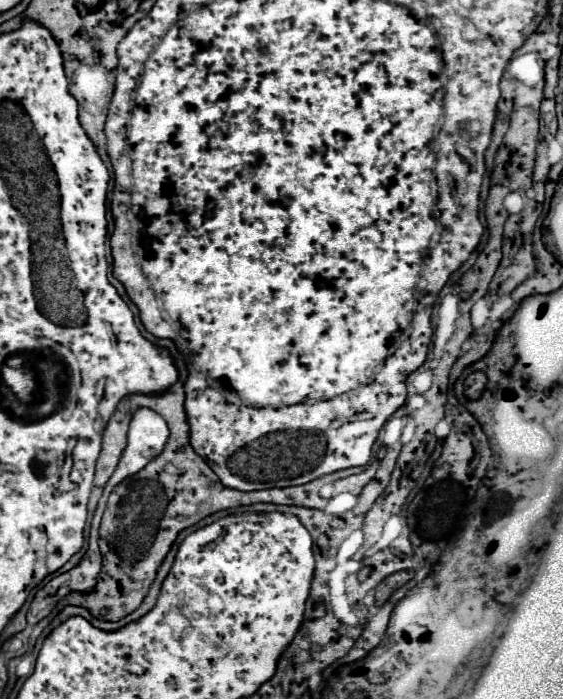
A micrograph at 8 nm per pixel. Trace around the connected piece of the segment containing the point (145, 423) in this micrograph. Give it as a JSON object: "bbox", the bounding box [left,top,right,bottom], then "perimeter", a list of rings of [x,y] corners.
{"bbox":[97,407,167,511],"perimeter":[[[147,407],[133,411],[127,433],[127,447],[123,449],[119,465],[103,489],[103,497],[99,499],[97,511],[103,511],[107,495],[111,493],[115,483],[119,483],[119,479],[133,475],[135,471],[141,471],[151,459],[155,459],[155,455],[159,455],[159,451],[163,451],[167,435],[167,423],[163,423],[163,417],[159,413]]]}

